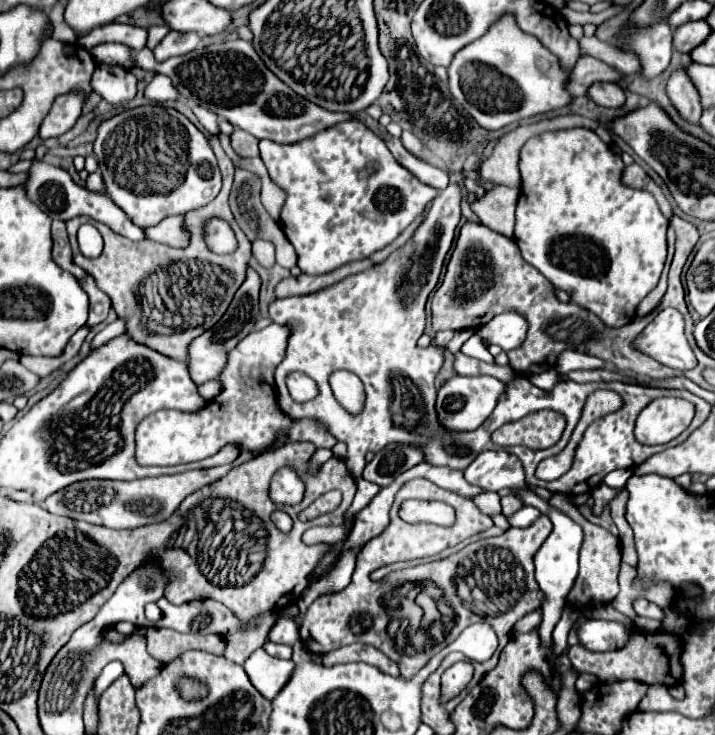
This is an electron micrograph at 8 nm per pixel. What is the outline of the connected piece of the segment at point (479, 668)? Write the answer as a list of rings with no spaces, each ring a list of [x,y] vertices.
[[[495,653],[489,661],[485,661],[485,663],[473,663],[475,665],[475,677],[473,677],[473,683],[477,683],[487,671],[491,671],[493,669],[493,665],[497,663],[497,659],[499,659],[499,655]]]

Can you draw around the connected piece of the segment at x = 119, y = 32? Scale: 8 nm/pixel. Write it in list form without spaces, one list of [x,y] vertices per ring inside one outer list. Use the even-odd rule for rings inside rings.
[[[107,23],[93,29],[89,35],[79,37],[79,43],[85,49],[91,49],[99,43],[109,43],[109,41],[127,45],[131,51],[139,51],[147,43],[147,29],[135,27],[135,25],[123,25],[123,23]]]

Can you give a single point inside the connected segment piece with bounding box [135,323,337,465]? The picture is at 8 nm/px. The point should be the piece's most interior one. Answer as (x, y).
(245, 413)

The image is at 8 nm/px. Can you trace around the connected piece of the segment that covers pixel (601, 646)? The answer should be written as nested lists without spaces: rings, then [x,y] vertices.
[[[585,619],[577,625],[579,643],[589,651],[615,651],[621,649],[629,639],[629,629],[615,621]]]

